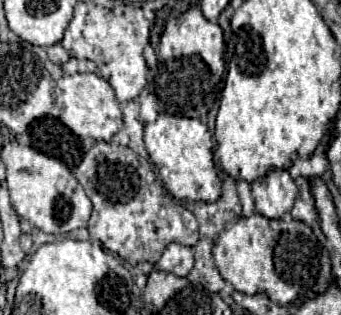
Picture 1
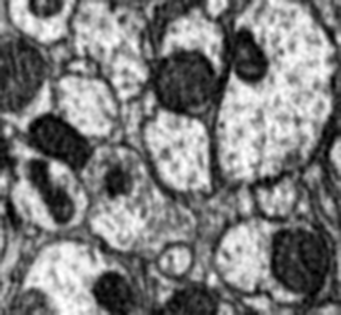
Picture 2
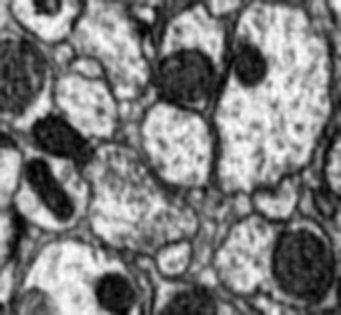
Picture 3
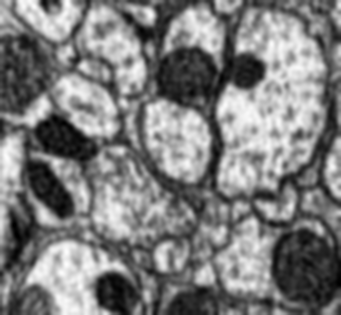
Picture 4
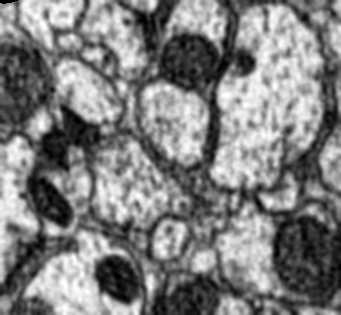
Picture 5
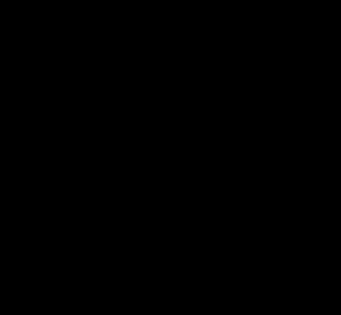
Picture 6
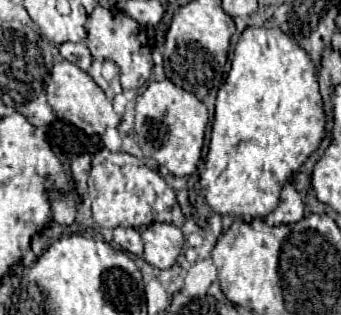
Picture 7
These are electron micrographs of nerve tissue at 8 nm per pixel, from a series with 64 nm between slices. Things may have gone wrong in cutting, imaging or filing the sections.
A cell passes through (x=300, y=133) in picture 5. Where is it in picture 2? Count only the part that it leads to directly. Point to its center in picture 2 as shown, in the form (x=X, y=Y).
(x=280, y=94)

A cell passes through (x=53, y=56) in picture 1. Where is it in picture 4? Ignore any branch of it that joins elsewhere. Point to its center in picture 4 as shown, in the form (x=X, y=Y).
(x=65, y=56)

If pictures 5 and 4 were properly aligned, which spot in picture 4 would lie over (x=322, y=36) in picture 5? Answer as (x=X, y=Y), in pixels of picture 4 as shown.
(x=322, y=49)

